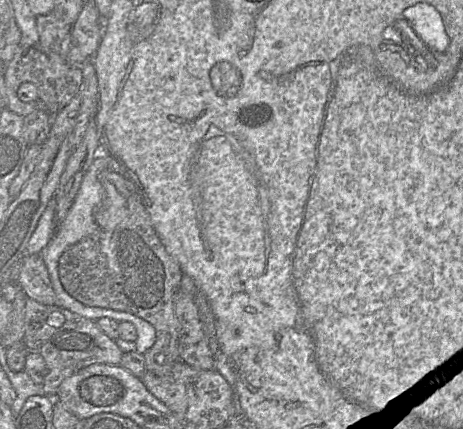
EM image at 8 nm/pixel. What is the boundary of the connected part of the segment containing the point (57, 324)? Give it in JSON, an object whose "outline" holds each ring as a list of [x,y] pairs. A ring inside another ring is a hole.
{"outline":[[[30,298],[25,305],[25,333],[23,343],[29,352],[40,354],[47,374],[41,392],[56,397],[60,384],[79,370],[93,364],[119,365],[123,352],[93,320],[58,306],[48,306]]]}

